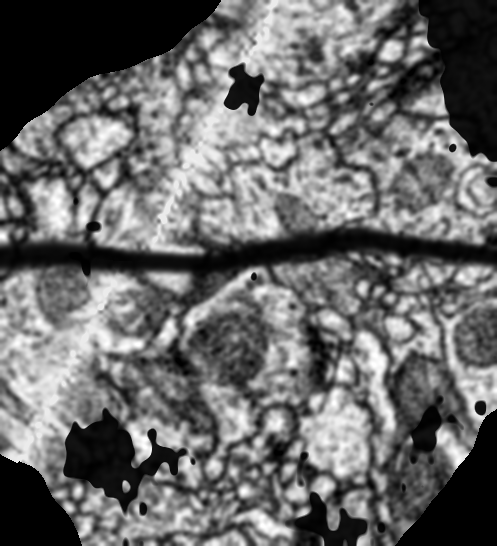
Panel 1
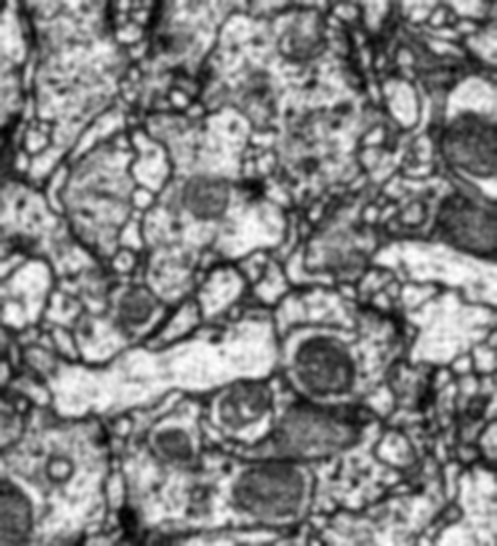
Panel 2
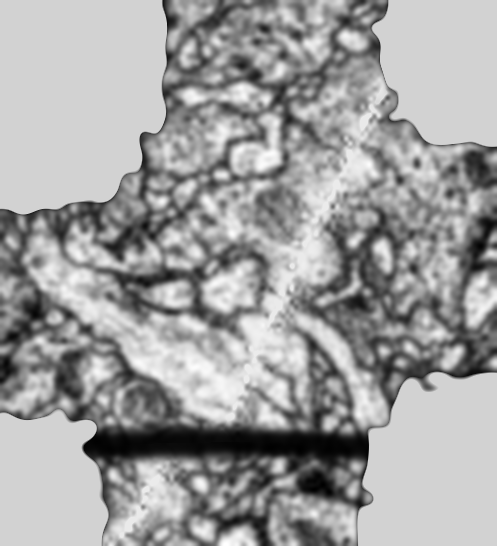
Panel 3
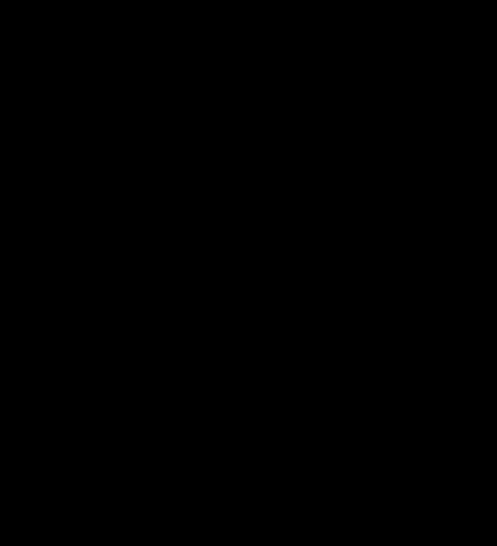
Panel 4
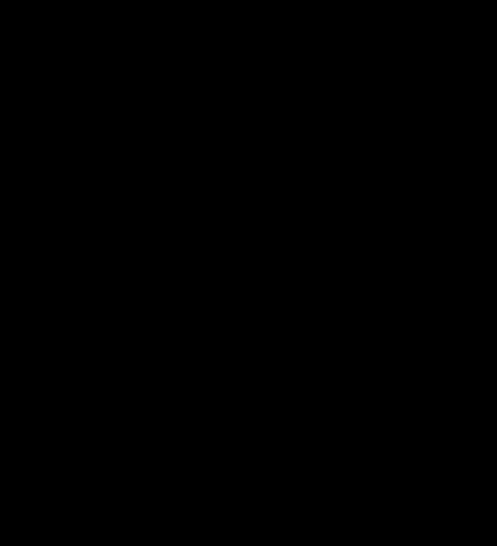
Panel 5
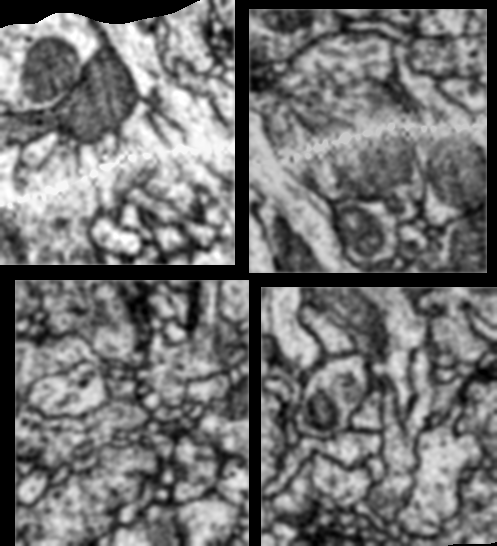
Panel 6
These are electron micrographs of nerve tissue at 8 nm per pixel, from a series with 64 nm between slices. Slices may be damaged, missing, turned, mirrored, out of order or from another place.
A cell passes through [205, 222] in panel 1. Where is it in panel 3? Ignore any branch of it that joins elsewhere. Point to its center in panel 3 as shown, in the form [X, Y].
[282, 223]

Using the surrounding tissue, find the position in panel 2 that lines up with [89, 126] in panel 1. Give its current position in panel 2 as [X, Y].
[0, 290]

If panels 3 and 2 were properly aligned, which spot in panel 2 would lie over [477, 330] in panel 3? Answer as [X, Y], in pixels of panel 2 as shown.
[421, 113]

